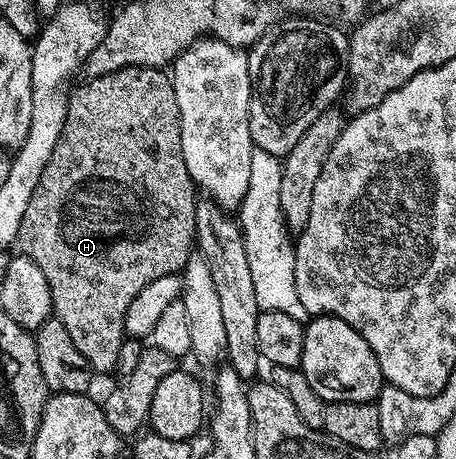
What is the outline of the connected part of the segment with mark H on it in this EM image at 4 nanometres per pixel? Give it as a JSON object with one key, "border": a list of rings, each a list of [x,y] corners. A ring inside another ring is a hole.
{"border":[[[161,68],[119,69],[110,75],[89,78],[76,90],[68,94],[68,110],[66,111],[65,126],[62,127],[61,137],[54,147],[53,155],[46,164],[45,171],[34,189],[26,213],[22,218],[18,245],[24,249],[23,256],[29,257],[38,267],[42,267],[42,275],[46,275],[46,283],[50,283],[52,296],[52,311],[56,318],[70,331],[70,339],[74,339],[74,347],[86,355],[88,365],[97,374],[112,373],[116,368],[118,347],[126,340],[124,320],[126,311],[130,311],[130,303],[142,291],[142,287],[150,287],[154,279],[162,279],[162,275],[179,274],[189,258],[194,253],[196,239],[196,203],[198,200],[197,186],[192,183],[190,171],[186,171],[186,163],[182,159],[182,143],[180,142],[180,116],[178,115],[178,99],[174,99],[174,87],[171,76]]]}

